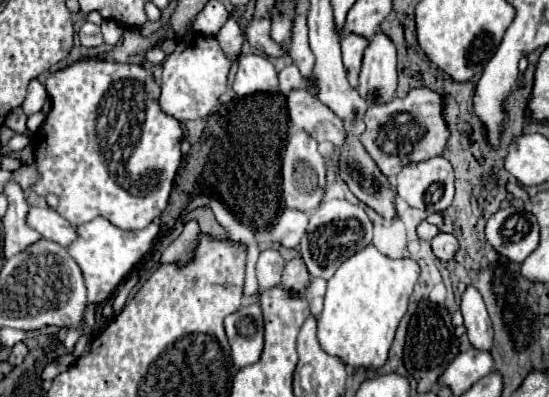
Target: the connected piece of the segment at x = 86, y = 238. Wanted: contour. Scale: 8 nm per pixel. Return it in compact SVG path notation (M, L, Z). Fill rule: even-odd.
M98 217L90 223L76 227L76 231L78 239L68 247L68 253L74 257L74 261L80 265L84 273L88 287L88 303L102 303L112 295L112 291L130 273L130 269L148 253L160 227L158 223L150 223L146 229L140 231L122 231L114 227L110 221Z

